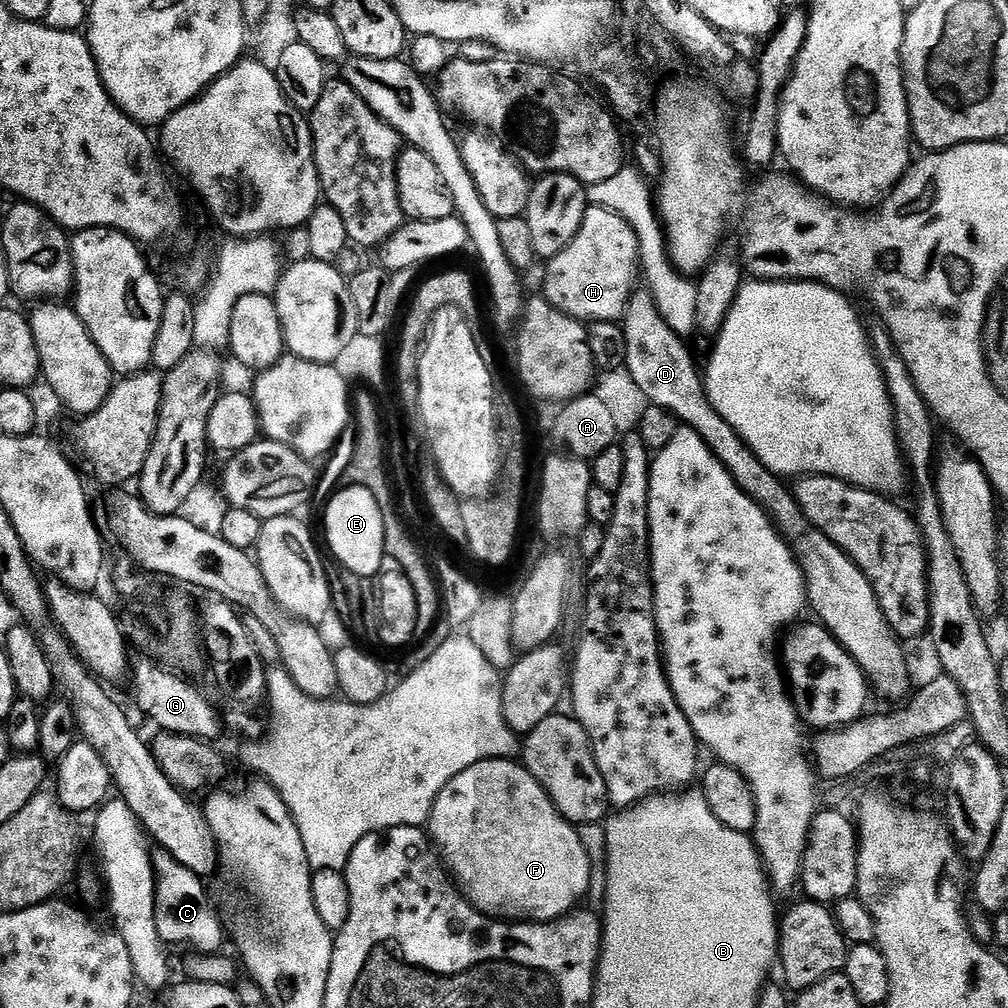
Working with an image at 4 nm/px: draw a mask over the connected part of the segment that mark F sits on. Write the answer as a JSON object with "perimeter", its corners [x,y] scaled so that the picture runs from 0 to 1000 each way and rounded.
{"perimeter":[[[475,754],[466,764],[458,764],[454,772],[450,772],[435,788],[435,792],[429,801],[429,807],[423,818],[427,826],[428,836],[435,846],[436,852],[442,858],[447,872],[456,882],[461,893],[468,900],[473,901],[480,909],[486,909],[501,915],[539,915],[541,913],[553,913],[556,909],[562,909],[572,900],[574,893],[578,894],[583,888],[585,879],[585,851],[581,851],[581,843],[577,843],[577,835],[573,831],[571,821],[560,809],[548,798],[548,793],[542,788],[542,784],[534,775],[524,767],[519,757],[507,754]]]}

